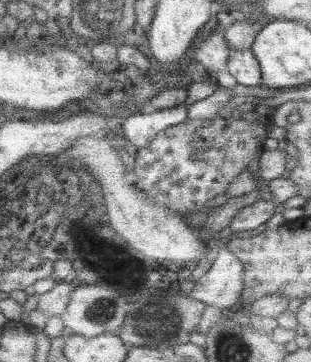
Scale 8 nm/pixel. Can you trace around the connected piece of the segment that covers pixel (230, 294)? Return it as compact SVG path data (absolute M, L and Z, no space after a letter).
M223 242L223 246L219 247L208 272L197 278L190 290L190 298L218 311L228 310L226 314L230 314L239 307L243 287L242 265L228 252L225 244L226 242Z

